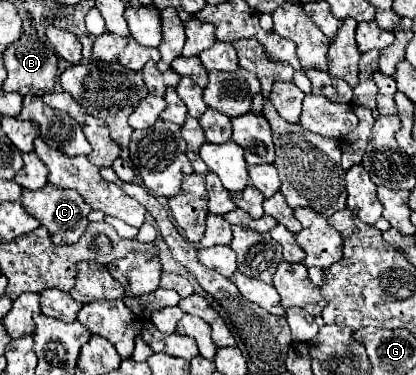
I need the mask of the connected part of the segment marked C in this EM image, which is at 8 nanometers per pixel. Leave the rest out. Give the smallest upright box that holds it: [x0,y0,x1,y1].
[22,184,90,244]

